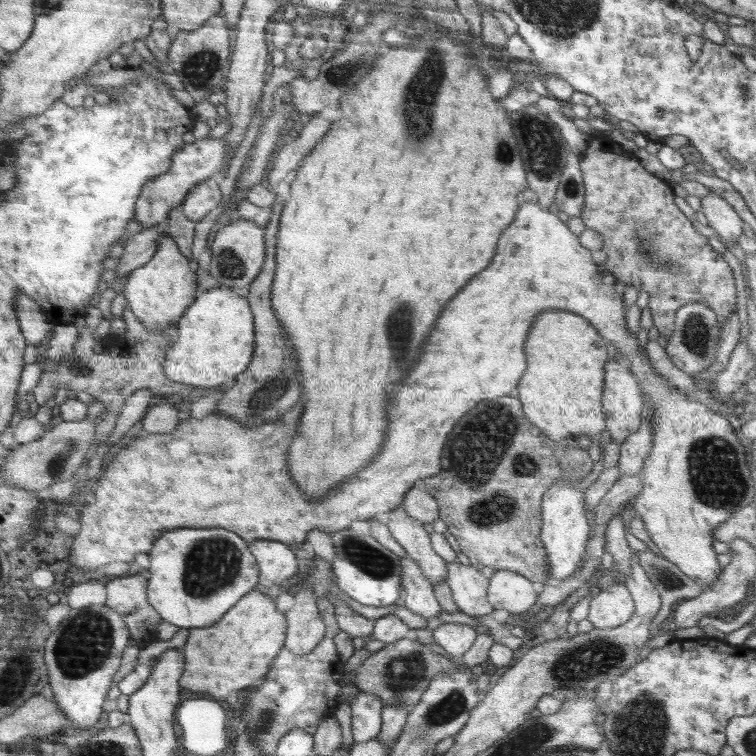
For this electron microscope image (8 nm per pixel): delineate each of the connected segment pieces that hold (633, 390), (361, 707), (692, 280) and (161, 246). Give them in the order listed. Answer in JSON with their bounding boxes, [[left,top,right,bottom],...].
[[602,356,643,444],[352,692,382,744],[579,136,737,337],[119,235,197,330]]

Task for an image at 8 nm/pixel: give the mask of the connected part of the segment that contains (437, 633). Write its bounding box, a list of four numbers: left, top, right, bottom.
[434,625,478,660]

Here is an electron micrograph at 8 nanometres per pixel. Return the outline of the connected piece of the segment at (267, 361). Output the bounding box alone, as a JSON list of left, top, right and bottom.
[215,196,300,428]

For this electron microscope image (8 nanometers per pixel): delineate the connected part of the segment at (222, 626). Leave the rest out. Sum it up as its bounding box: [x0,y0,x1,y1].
[180,591,287,701]

